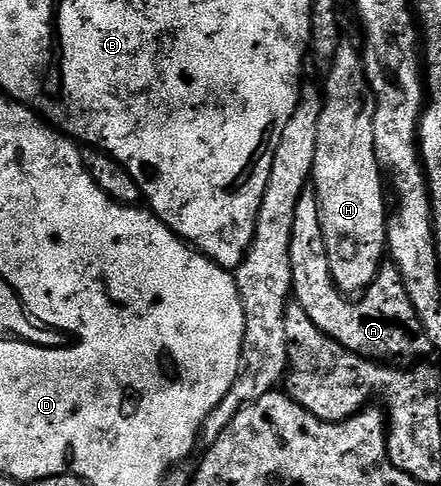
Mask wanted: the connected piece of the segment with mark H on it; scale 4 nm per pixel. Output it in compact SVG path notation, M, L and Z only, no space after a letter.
M341 39L337 43L336 53L332 55L330 67L332 69L328 72L328 81L322 84L324 105L322 114L318 118L318 151L314 154L311 183L314 185L316 200L320 204L320 229L326 242L330 274L341 292L360 294L372 285L385 263L388 251L390 204L389 201L388 204L384 201L386 180L374 150L374 122L372 121L374 100L368 91L368 79L361 49L357 45L355 48L350 41Z

